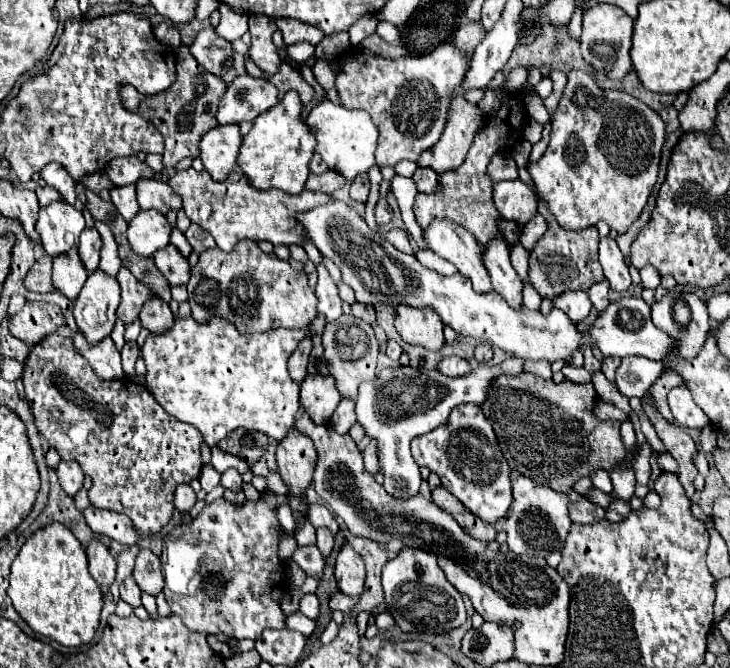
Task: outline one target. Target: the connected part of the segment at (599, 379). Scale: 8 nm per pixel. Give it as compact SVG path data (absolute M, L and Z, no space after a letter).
M600 371L592 373L592 383L594 383L594 389L600 398L613 403L630 417L631 407L628 398L620 394L615 385L608 381Z

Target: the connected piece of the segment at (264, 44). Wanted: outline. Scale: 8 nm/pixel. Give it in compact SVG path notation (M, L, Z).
M250 15L248 25L250 25L250 35L252 35L252 43L248 49L250 59L266 75L274 75L280 65L278 51L272 43L272 33L276 31L276 23L272 19L266 19L264 15Z

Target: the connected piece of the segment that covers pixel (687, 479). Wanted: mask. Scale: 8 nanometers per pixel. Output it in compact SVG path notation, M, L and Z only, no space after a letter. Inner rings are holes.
M642 403L642 413L648 417L648 421L654 425L656 429L656 435L660 437L660 441L664 443L666 451L678 461L678 479L682 483L682 487L686 489L688 497L694 495L694 475L698 473L694 463L692 463L692 455L696 453L696 447L694 447L694 439L680 427L676 425L668 425L664 421L664 417L654 411L654 407L650 403Z

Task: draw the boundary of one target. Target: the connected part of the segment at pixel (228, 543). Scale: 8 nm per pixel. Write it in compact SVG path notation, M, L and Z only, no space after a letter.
M218 499L210 505L204 507L204 511L192 519L190 523L186 525L180 525L176 527L174 531L170 531L166 537L164 537L164 547L162 547L162 555L160 555L160 561L162 561L162 575L164 575L164 595L166 595L166 603L170 605L172 613L178 615L182 619L182 623L190 629L190 631L200 631L200 633L208 633L208 635L216 635L216 633L226 633L230 639L258 639L258 635L264 631L264 629L280 629L284 627L284 613L280 609L280 597L286 593L286 579L284 579L284 571L282 571L282 563L276 555L278 551L278 537L280 537L280 523L276 519L276 509L274 507L268 507L266 501L246 501L244 507L234 507L230 505L228 501L224 499Z

